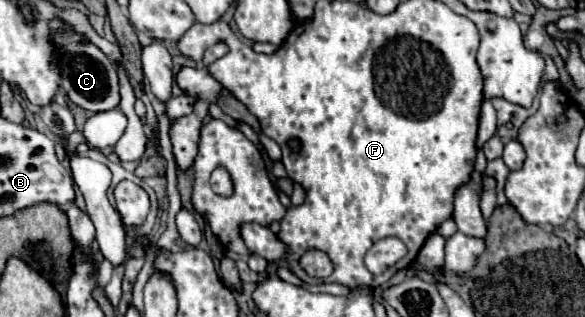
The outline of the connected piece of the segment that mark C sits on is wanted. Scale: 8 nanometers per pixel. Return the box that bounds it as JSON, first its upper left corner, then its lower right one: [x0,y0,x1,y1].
[49,18,121,112]

